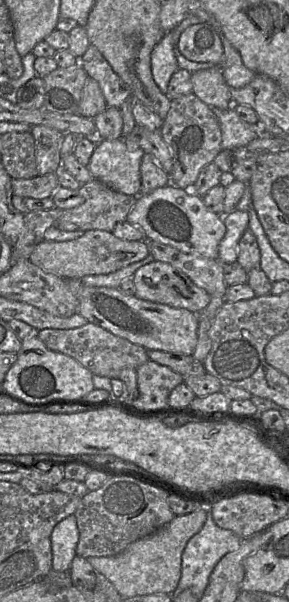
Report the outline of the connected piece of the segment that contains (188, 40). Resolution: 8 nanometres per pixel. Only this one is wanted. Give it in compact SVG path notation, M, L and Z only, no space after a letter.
M207 22L192 24L180 34L177 49L186 59L220 65L223 44L215 28Z

